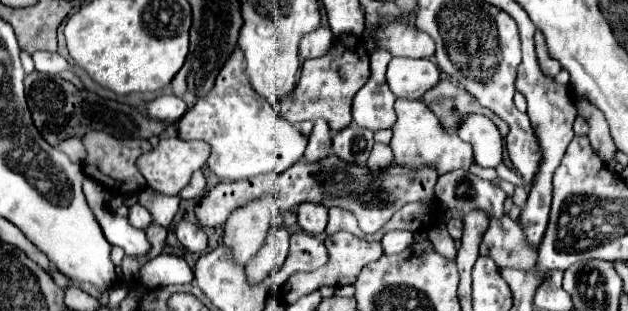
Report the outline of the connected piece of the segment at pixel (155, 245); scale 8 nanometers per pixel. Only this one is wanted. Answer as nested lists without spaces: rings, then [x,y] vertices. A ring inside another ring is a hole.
[[[155,222],[149,224],[149,228],[145,230],[147,232],[147,240],[151,242],[151,252],[149,252],[149,258],[155,258],[157,254],[161,254],[161,248],[165,246],[165,236],[167,236],[167,228],[165,226],[159,226]]]

